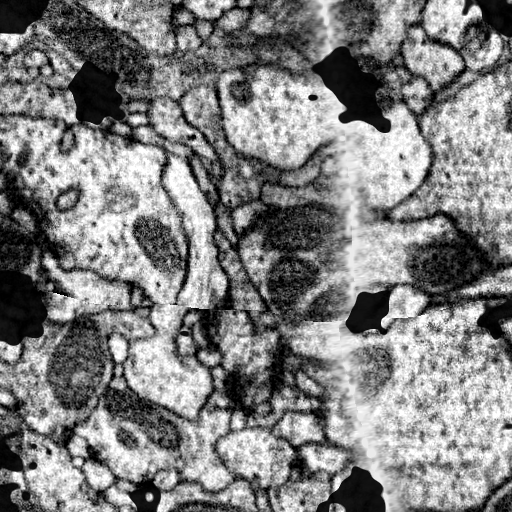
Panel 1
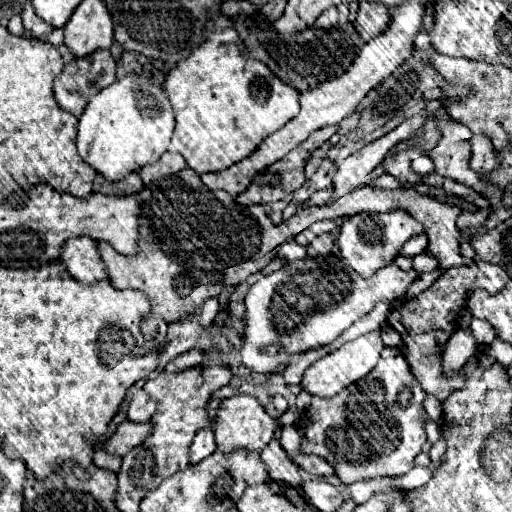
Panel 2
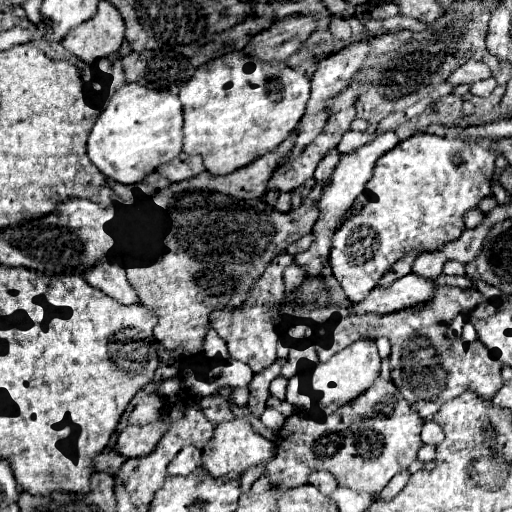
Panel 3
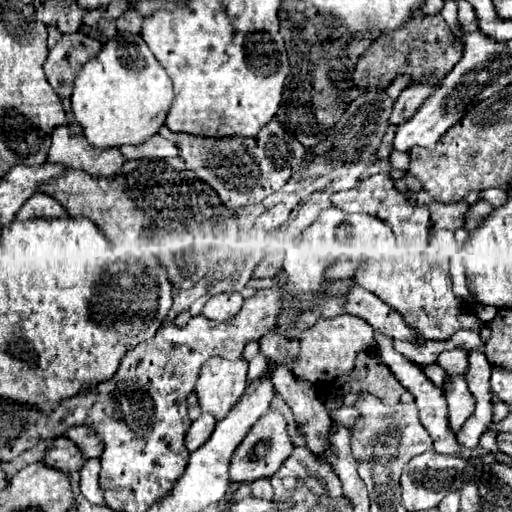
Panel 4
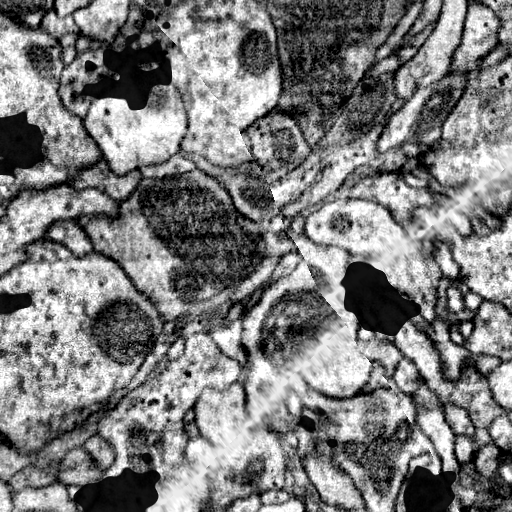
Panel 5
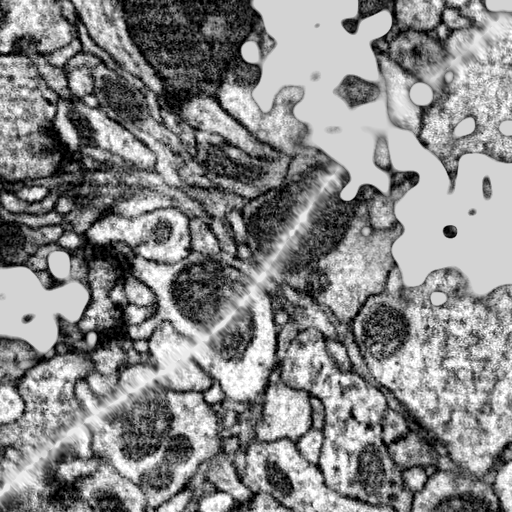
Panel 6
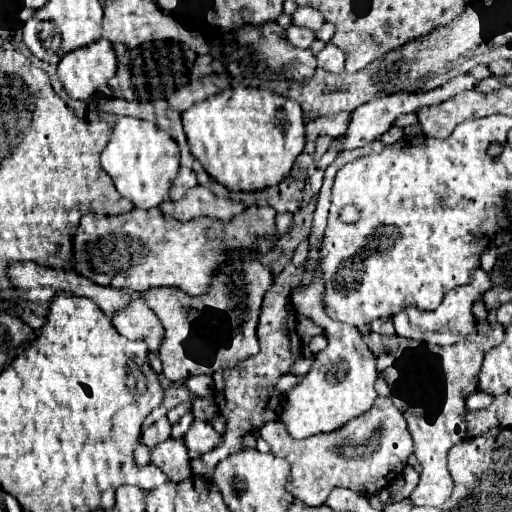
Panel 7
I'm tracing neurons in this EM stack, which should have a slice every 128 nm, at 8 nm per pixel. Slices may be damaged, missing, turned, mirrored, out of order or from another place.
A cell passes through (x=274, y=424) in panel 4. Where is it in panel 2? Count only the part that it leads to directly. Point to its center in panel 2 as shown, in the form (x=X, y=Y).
(x=182, y=507)

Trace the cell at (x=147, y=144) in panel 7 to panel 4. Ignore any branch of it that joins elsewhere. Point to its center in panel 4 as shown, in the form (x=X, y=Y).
(x=122, y=97)

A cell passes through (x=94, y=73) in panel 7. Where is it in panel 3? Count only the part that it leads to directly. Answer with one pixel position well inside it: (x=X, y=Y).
(x=103, y=37)

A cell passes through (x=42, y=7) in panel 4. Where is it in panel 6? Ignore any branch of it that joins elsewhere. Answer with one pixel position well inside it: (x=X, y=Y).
(x=475, y=12)

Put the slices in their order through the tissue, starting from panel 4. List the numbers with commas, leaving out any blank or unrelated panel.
4, 5, 6, 2, 3, 1, 7

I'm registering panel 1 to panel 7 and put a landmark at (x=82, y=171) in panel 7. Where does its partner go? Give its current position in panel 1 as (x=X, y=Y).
(x=441, y=181)

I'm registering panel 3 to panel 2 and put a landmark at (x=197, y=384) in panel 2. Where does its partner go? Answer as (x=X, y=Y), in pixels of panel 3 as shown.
(x=186, y=391)

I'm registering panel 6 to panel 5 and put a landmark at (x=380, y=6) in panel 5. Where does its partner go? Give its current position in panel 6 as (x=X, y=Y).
(x=123, y=12)

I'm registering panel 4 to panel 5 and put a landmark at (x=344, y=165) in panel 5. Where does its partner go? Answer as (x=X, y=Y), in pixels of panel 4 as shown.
(x=349, y=175)

